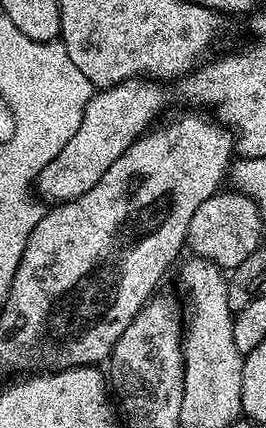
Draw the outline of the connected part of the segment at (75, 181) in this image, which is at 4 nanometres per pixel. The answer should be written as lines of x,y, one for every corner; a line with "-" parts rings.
141,76
93,93
82,116
82,124
78,124
78,132
74,132
74,136
66,140
62,152
58,152
58,156
54,156
54,160
50,160
50,164
46,164
46,168
42,168
42,172
36,177
35,193
45,203
59,204
73,202
75,198
94,188
94,184
98,184
98,180
106,176
110,164
114,164
114,160
118,160
118,156
122,156
122,152
126,152
130,144
148,133
157,121
155,118
163,112
168,94
159,84
161,85
159,81

